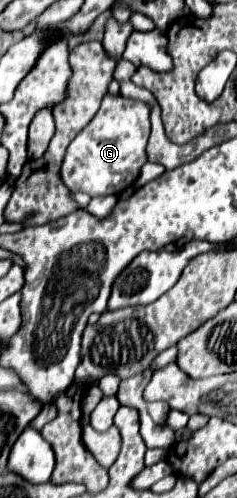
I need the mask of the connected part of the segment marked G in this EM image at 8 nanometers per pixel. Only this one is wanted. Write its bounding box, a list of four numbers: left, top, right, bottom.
[61,93,149,195]

